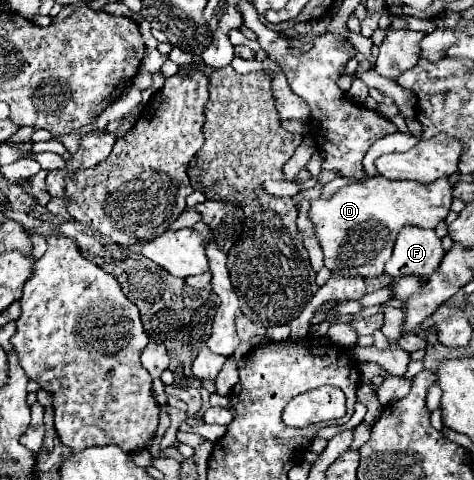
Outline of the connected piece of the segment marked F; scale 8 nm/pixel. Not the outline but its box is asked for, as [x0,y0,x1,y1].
[386,225,442,277]

